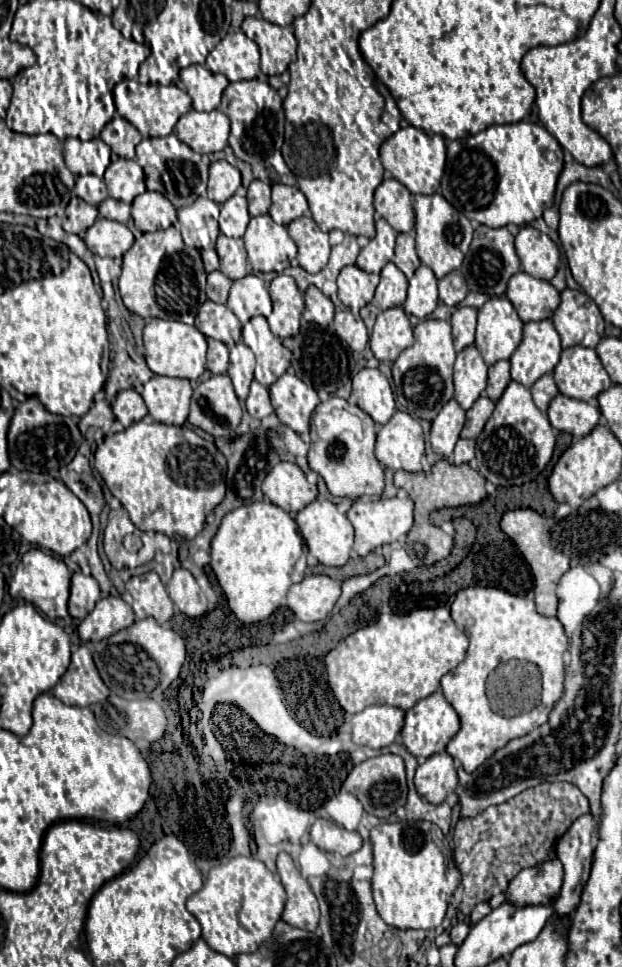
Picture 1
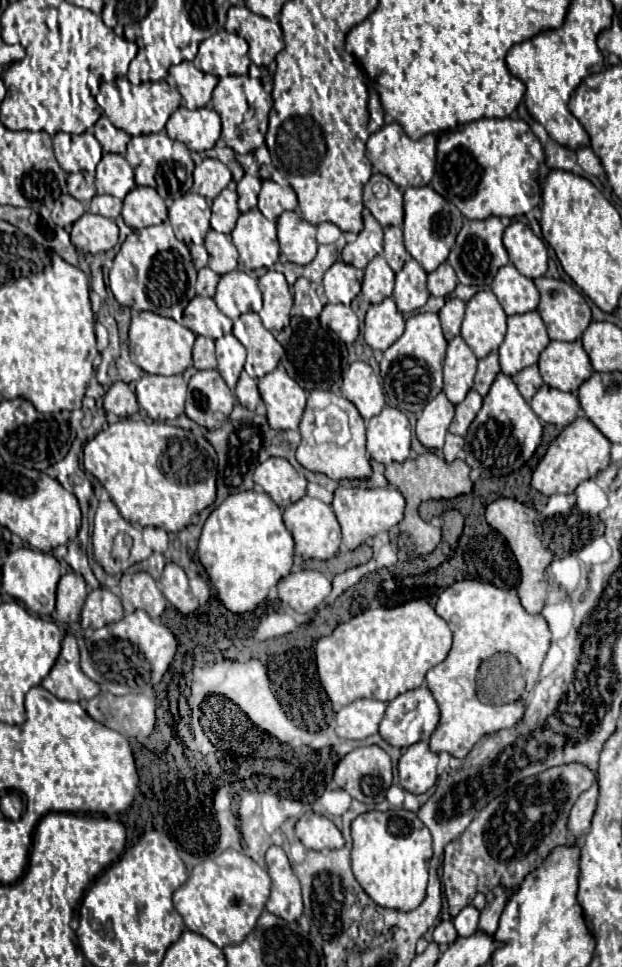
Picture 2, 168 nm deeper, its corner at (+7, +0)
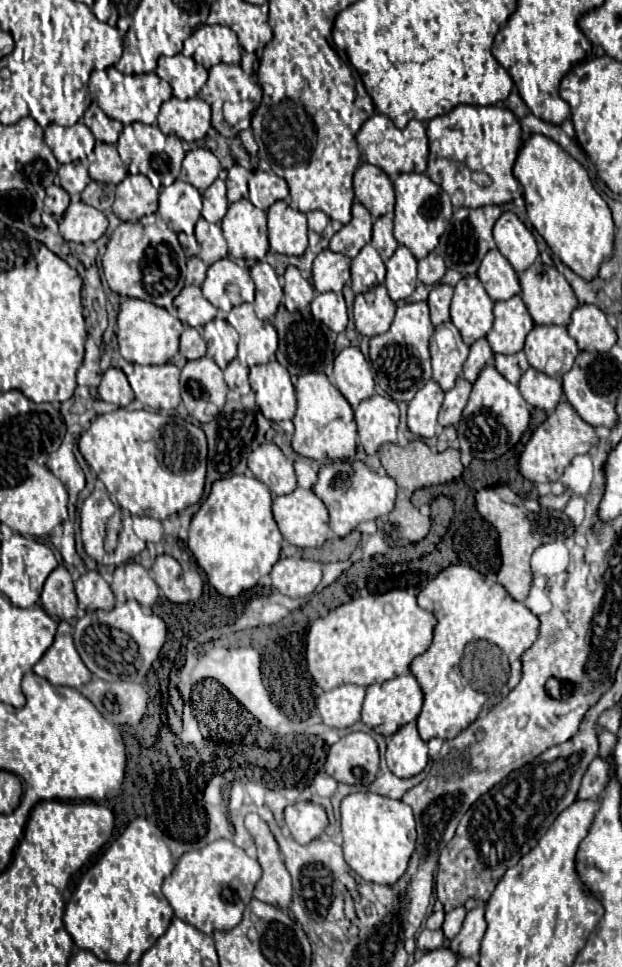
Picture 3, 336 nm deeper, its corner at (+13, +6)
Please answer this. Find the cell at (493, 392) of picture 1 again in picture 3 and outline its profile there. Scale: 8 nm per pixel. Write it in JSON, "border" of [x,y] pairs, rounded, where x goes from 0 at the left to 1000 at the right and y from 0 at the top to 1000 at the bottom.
{"border":[[[781,350],[765,352],[765,354],[756,358],[756,368],[752,368],[752,372],[746,374],[743,389],[746,389],[752,395],[765,395],[772,383],[775,383],[781,376],[791,376],[791,370],[794,370],[794,364],[788,362],[785,352],[781,352]]]}

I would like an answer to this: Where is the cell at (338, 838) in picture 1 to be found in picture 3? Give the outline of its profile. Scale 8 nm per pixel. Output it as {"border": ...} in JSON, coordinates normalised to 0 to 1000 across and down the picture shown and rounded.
{"border":[[[476,829],[457,838],[460,854],[469,860],[469,867],[482,873],[495,873],[524,858],[527,844],[514,831],[505,829]]]}

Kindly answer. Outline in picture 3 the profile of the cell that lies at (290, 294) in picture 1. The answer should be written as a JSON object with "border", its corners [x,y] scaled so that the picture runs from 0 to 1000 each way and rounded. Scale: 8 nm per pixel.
{"border":[[[415,271],[412,275],[402,277],[402,283],[412,294],[408,323],[418,331],[437,331],[453,310],[450,290],[431,271]]]}

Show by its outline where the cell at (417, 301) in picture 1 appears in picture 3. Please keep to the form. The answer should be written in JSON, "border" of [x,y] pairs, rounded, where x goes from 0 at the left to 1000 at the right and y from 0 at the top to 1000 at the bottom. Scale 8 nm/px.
{"border":[[[640,254],[633,265],[621,271],[617,296],[633,312],[659,308],[669,300],[669,267],[653,254]]]}

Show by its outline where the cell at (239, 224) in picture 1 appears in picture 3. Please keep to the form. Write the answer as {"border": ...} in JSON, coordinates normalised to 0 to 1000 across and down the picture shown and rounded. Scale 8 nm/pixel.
{"border":[[[350,184],[338,194],[328,196],[325,209],[328,209],[325,223],[334,230],[354,232],[357,225],[363,223],[363,219],[367,219],[367,205],[363,205],[363,190],[360,190],[360,186]]]}

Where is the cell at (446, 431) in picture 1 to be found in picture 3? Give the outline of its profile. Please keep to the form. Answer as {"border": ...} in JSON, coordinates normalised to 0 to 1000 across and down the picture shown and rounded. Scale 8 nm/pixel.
{"border":[[[691,393],[656,418],[656,443],[672,453],[695,453],[701,451],[704,441],[704,426],[714,414],[711,401]]]}

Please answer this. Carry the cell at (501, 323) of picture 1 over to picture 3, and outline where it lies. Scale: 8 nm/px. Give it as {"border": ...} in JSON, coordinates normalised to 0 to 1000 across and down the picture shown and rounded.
{"border":[[[749,285],[730,296],[730,308],[723,316],[727,335],[740,341],[743,352],[752,358],[768,350],[778,350],[791,339],[791,321],[794,312],[765,285]]]}

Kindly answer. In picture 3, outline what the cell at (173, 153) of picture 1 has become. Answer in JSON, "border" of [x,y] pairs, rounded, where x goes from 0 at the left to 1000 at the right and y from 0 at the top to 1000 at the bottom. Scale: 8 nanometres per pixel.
{"border":[[[225,126],[199,130],[188,147],[188,155],[193,163],[206,172],[209,180],[238,182],[251,194],[273,192],[289,182],[289,172],[296,165],[293,147],[283,141],[264,141],[254,130],[235,130]]]}

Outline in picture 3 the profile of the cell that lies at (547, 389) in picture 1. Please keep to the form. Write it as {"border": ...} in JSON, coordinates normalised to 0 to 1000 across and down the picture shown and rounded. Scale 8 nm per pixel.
{"border":[[[833,364],[833,366],[820,366],[820,368],[810,368],[810,366],[797,366],[797,383],[823,397],[833,397],[839,387],[852,381],[842,364]]]}

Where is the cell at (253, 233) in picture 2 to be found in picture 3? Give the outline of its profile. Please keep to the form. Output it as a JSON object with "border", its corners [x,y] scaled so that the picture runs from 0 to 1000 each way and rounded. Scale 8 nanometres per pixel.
{"border":[[[402,207],[370,211],[367,221],[357,228],[357,240],[367,250],[370,267],[421,269],[434,256],[428,244],[428,219],[412,215]]]}

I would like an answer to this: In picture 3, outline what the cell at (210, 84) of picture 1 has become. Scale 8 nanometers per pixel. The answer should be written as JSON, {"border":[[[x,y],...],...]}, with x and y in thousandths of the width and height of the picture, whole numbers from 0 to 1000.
{"border":[[[296,56],[257,59],[251,75],[273,86],[280,99],[289,103],[318,99],[334,81],[334,72],[315,66],[309,60],[299,60]]]}

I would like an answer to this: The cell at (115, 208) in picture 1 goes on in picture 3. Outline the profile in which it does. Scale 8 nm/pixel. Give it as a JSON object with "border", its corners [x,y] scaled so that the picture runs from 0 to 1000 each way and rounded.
{"border":[[[145,188],[132,199],[132,209],[151,213],[158,217],[170,217],[180,213],[180,194],[164,188]]]}

